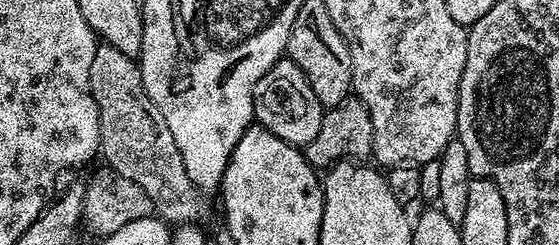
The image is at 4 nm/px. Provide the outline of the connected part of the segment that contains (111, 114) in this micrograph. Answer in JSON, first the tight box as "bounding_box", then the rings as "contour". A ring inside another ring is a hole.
{"bounding_box":[89,46,204,220],"contour":[[[96,46],[93,69],[89,69],[89,85],[99,110],[99,142],[101,155],[107,158],[104,159],[106,166],[141,185],[141,189],[149,193],[152,204],[156,208],[163,207],[161,215],[164,220],[193,218],[204,196],[193,185],[189,173],[185,173],[185,161],[181,161],[177,141],[173,141],[165,117],[161,117],[149,93],[145,93],[138,62],[121,53],[121,49]]]}

